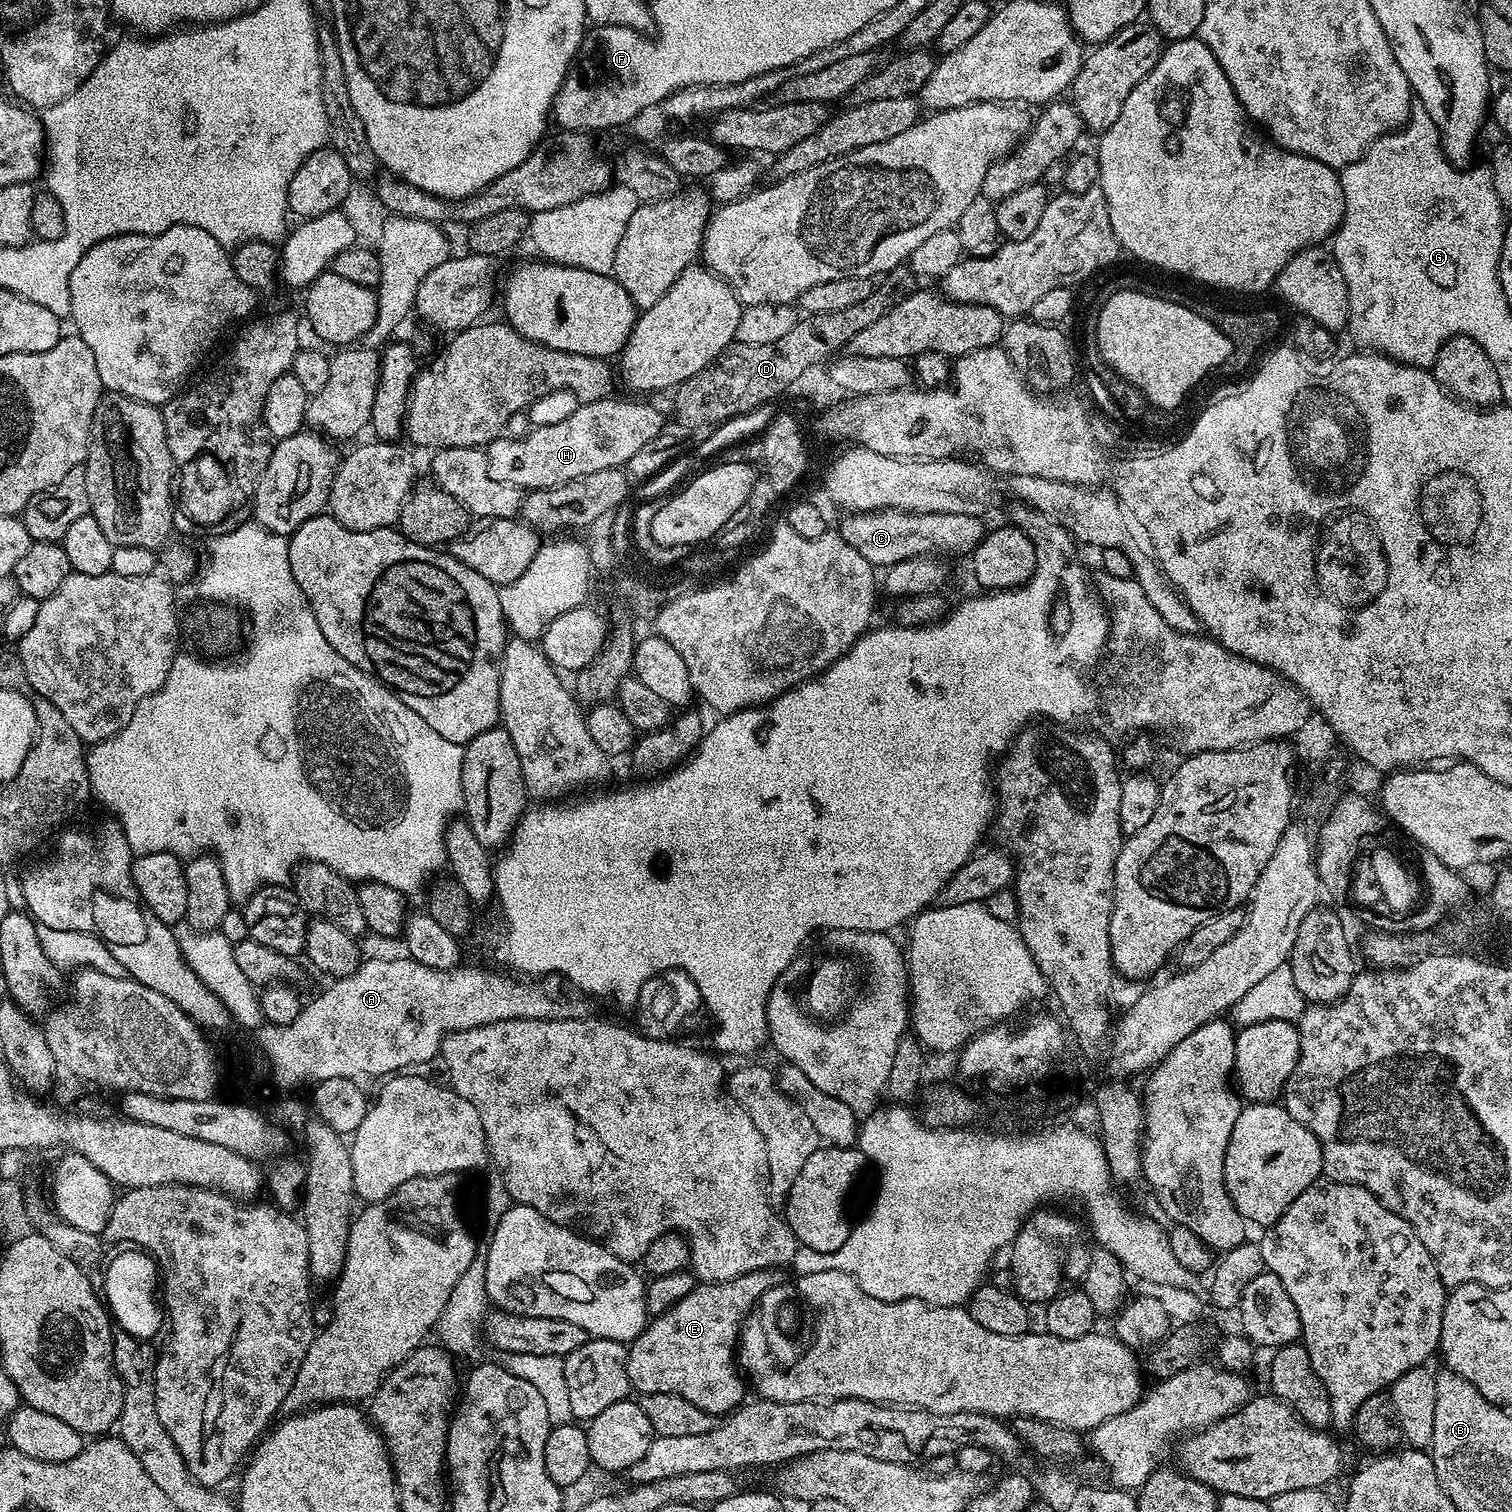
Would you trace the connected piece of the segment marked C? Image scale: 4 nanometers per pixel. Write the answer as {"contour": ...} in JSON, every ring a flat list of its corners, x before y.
{"contour":[[887,508,881,512,854,512,843,517,845,520,841,522,838,527,838,535,846,542,850,542,850,546,854,546,854,550,858,550,858,554,862,554,862,558,866,558,866,562,870,562,873,566,887,566,890,564,897,564,903,560,915,560,917,558,928,558,933,554,940,554,936,552,949,552,952,556,967,557,975,550,976,547,982,543,986,535,985,521,979,516,971,516,970,514,942,514,941,512,903,512,897,508]]}

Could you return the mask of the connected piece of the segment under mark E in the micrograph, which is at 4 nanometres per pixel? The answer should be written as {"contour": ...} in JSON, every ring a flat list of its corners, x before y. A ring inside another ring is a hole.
{"contour":[[763,1268,750,1274,742,1274,733,1280,721,1284,697,1283,696,1288,682,1302,675,1304,655,1317,644,1329,641,1336,631,1341,628,1348,628,1383,637,1393,669,1392,686,1398,686,1402,694,1402,702,1410,706,1410,716,1417,723,1417,745,1403,745,1377,738,1371,738,1345,740,1330,744,1321,755,1308,758,1301,772,1288,781,1283,779,1271]]}

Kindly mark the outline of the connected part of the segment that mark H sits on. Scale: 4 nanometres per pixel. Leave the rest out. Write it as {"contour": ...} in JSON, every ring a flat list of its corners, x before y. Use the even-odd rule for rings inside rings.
{"contour":[[605,398,576,406,569,416,544,424,521,440,501,438,487,445,490,474,521,490,558,488,598,470,627,465,630,458,665,431,664,416,652,404]]}

